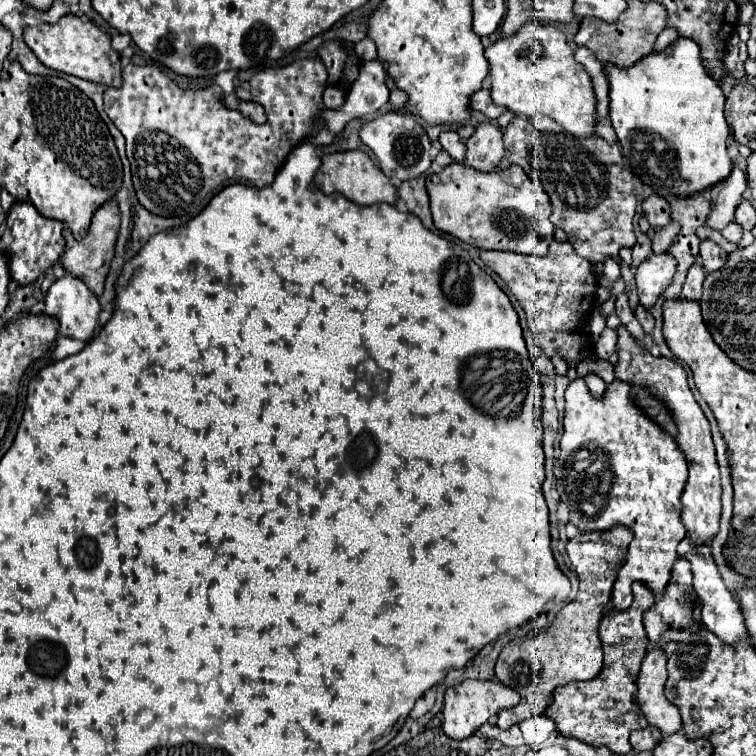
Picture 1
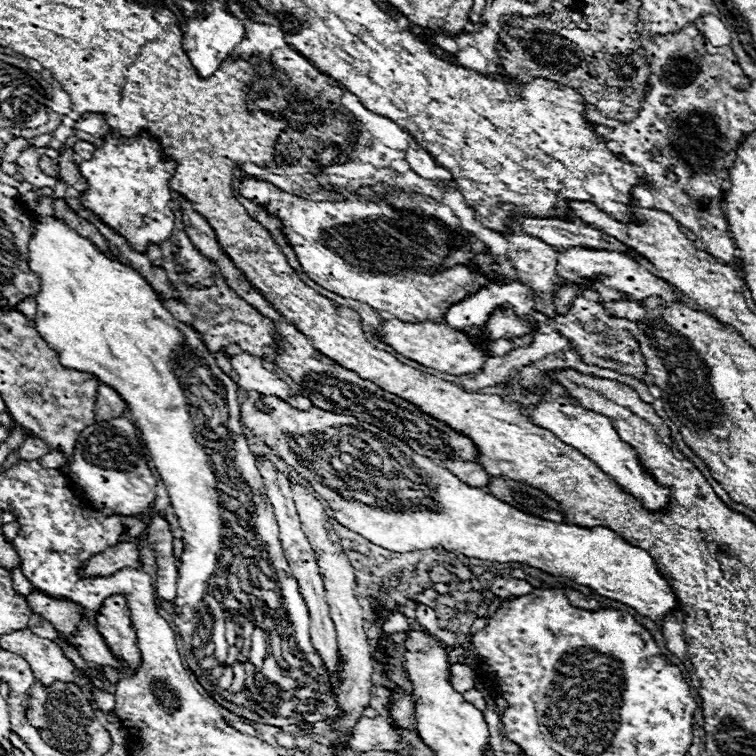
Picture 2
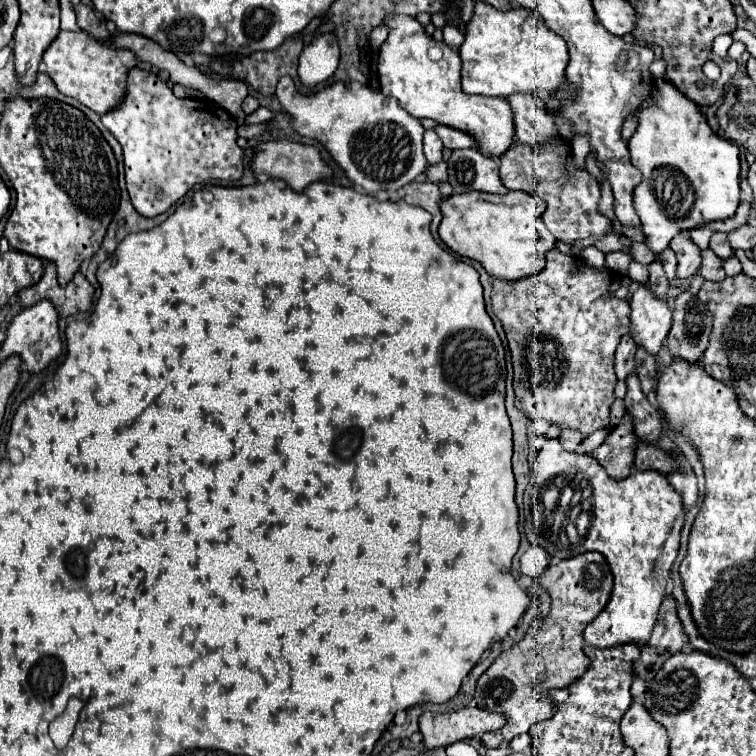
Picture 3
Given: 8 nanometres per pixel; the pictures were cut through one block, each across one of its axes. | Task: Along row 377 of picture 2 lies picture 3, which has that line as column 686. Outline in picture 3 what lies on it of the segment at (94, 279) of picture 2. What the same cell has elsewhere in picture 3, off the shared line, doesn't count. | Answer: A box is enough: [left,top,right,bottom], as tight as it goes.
[628,78,740,254]

